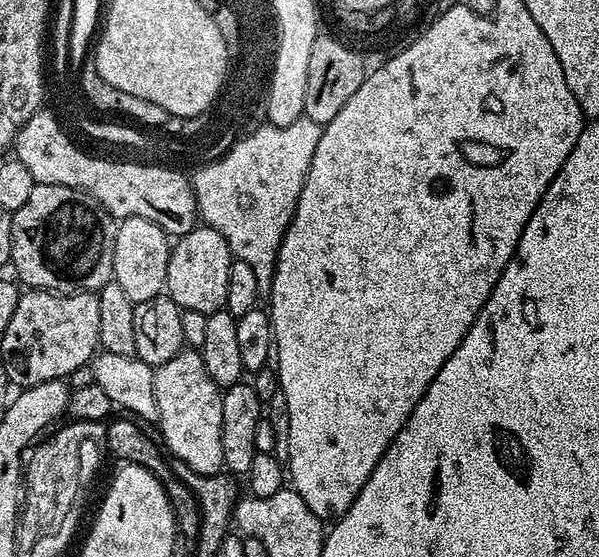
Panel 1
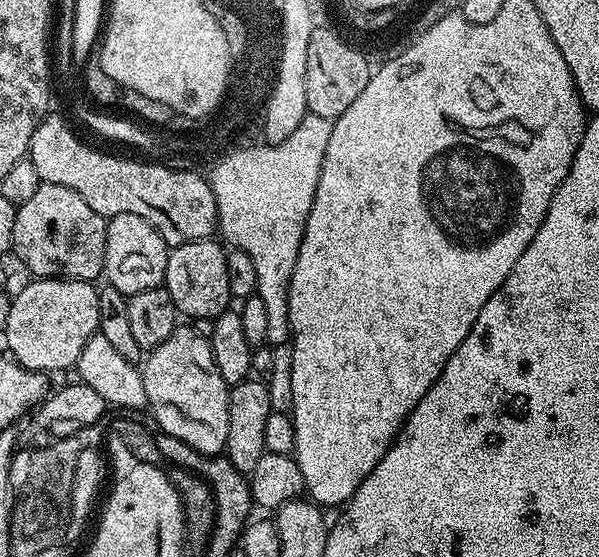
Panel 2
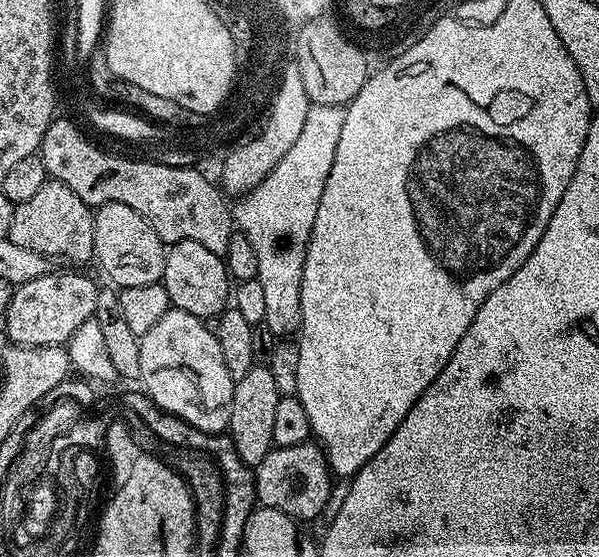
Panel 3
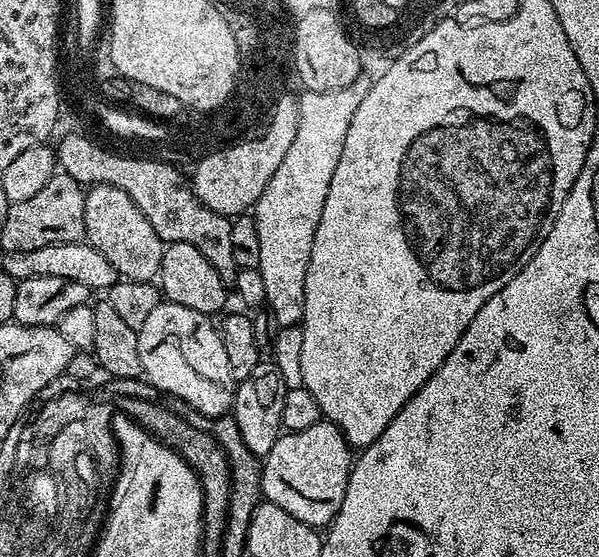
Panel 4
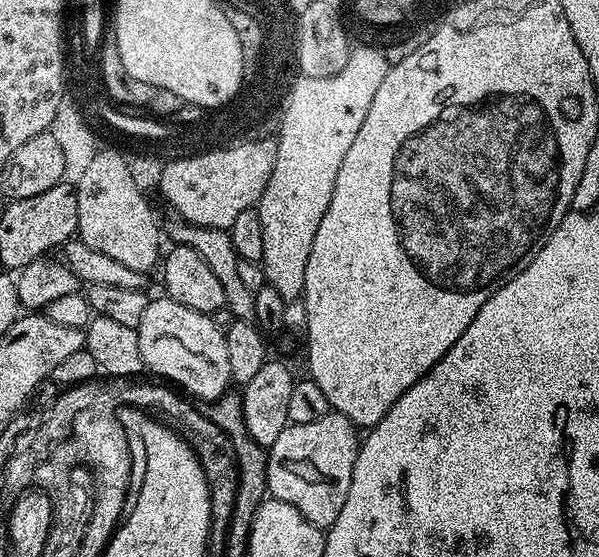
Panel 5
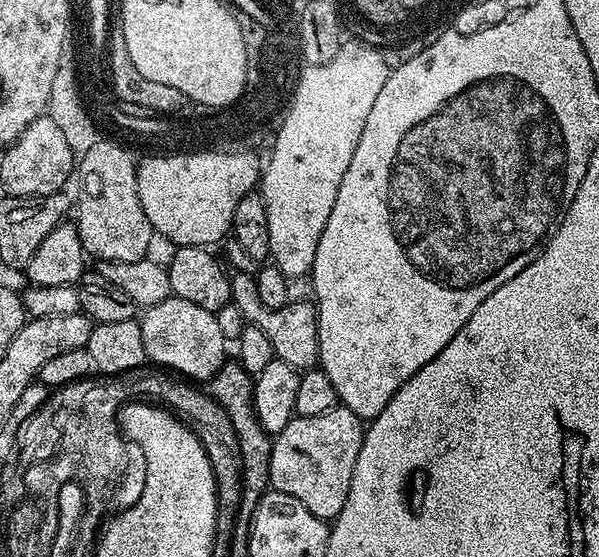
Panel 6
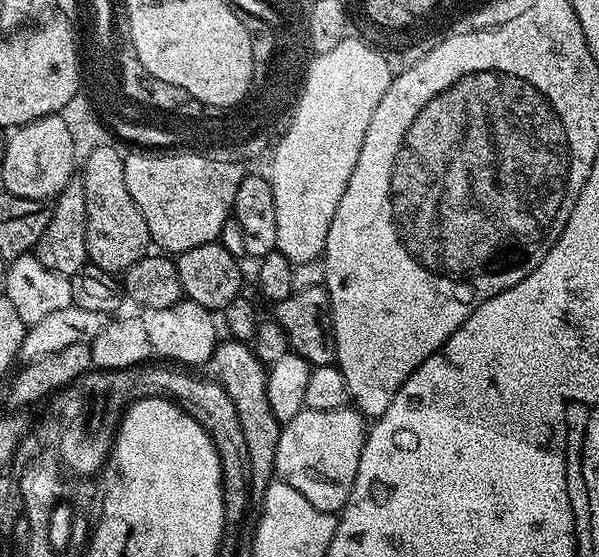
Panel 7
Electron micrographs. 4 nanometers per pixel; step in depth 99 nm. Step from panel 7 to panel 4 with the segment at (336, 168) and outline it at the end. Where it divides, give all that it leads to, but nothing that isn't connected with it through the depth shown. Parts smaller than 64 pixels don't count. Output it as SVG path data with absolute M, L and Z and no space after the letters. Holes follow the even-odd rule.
M355 80L345 88L305 91L304 97L299 97L298 134L294 134L294 142L290 142L282 166L274 170L274 178L270 178L266 190L254 205L259 269L266 286L264 304L280 328L289 328L291 324L303 321L306 270L310 266L314 230L318 230L318 218L322 218L322 206L326 206L326 190L330 190L334 166L338 166L338 158L342 158L346 130L350 130L354 110L362 106L362 98L366 98L368 90L356 88Z

